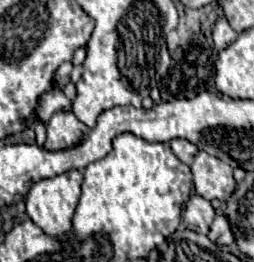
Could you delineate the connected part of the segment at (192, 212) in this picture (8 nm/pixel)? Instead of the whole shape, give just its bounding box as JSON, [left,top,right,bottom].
[184,195,214,233]

